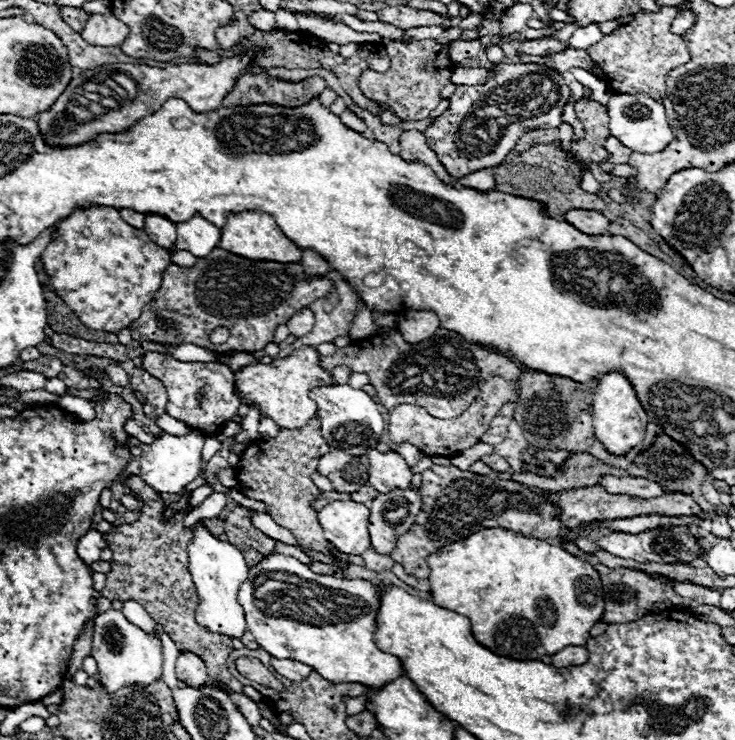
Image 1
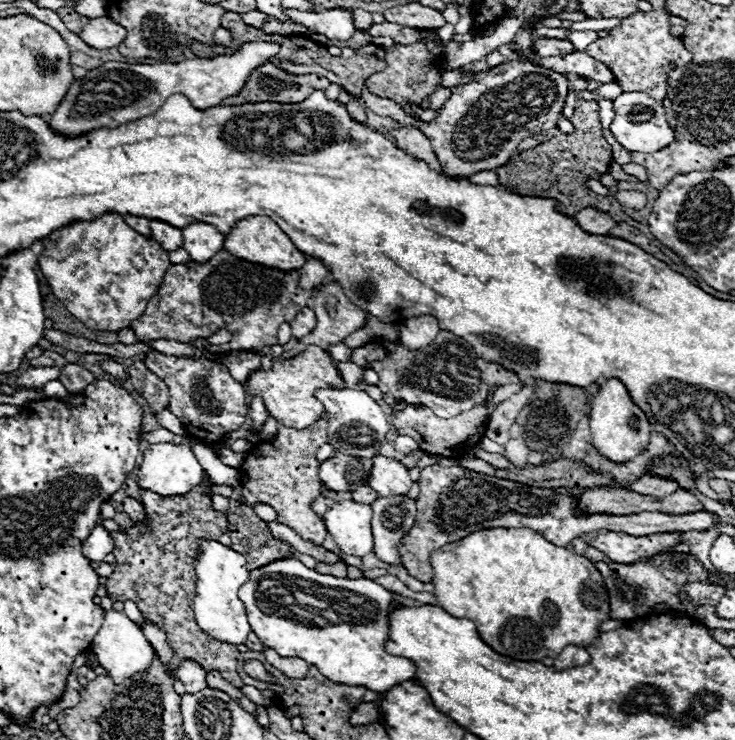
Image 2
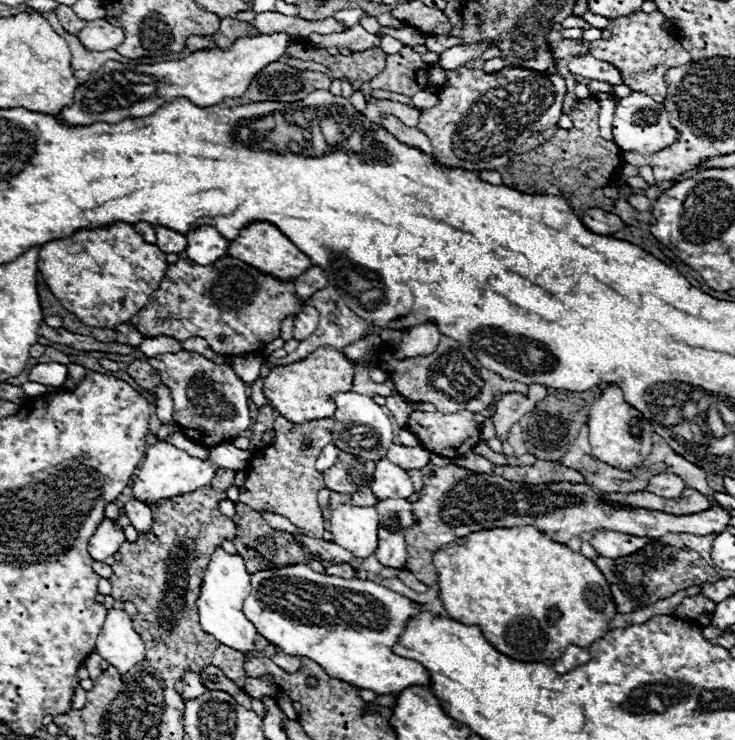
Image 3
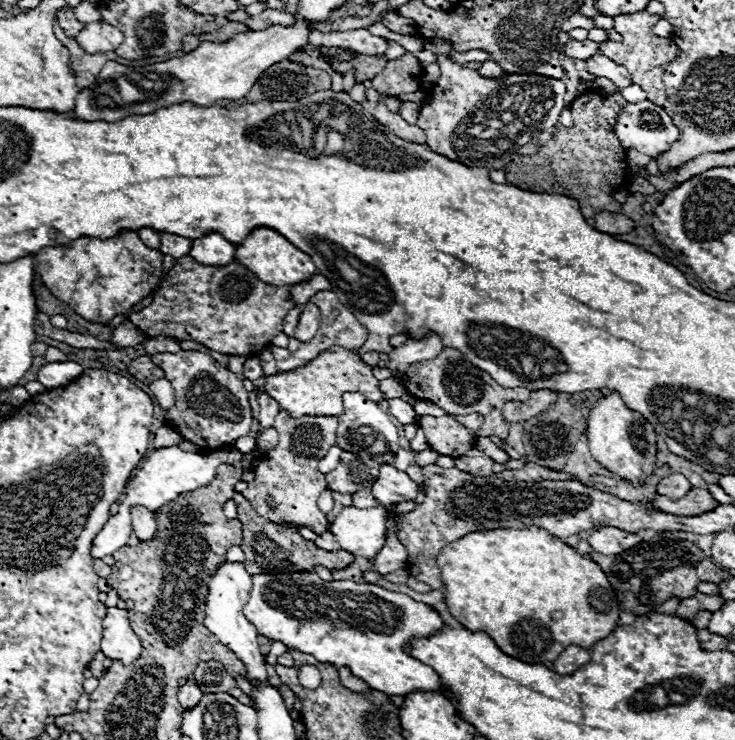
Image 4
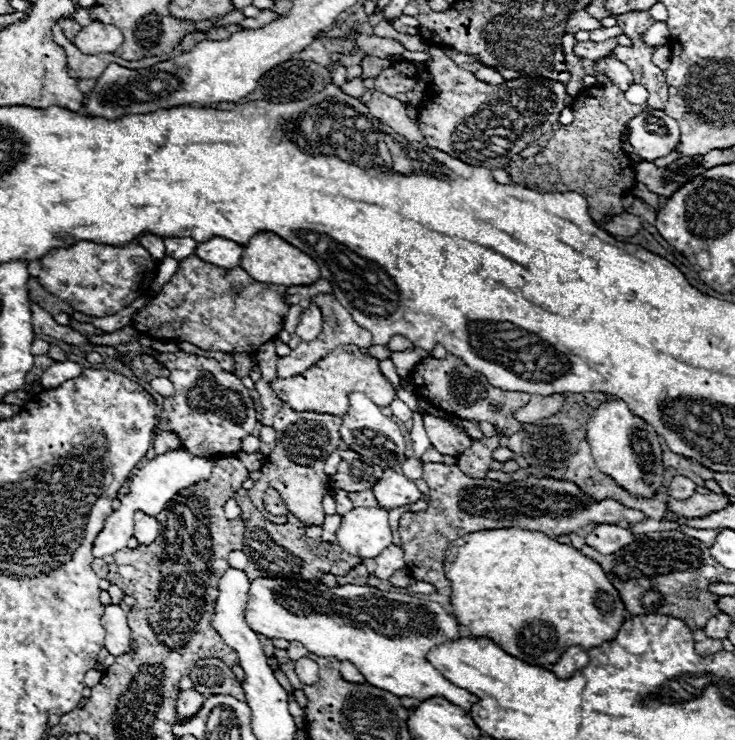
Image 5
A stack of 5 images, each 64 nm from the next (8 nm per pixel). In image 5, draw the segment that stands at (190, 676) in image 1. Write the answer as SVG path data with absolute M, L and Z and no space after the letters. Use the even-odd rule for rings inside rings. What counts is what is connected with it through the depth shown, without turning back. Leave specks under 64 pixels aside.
M194 688L182 690L182 692L178 694L178 700L176 700L176 708L178 708L180 718L186 720L186 718L194 716L194 714L200 710L202 702L204 702L204 696L202 696L200 692L196 692Z

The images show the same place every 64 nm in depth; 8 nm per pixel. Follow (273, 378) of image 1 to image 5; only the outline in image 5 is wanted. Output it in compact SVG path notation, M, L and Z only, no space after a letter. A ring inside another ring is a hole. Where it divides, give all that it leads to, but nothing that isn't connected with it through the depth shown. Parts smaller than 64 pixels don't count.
M342 346L318 360L318 364L310 366L306 372L292 376L290 380L272 380L270 388L278 394L284 406L296 412L320 412L320 414L334 414L344 416L348 412L348 394L350 392L366 392L370 400L378 406L390 406L396 398L392 384L380 374L378 360L364 356L362 350L356 346Z

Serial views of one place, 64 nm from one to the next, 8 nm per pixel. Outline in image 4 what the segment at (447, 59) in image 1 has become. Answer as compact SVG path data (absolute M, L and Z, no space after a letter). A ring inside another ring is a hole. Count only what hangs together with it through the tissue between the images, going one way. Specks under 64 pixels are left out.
M404 52L396 60L388 60L386 68L372 80L372 88L400 96L400 94L414 94L420 88L422 66L418 58L410 52Z

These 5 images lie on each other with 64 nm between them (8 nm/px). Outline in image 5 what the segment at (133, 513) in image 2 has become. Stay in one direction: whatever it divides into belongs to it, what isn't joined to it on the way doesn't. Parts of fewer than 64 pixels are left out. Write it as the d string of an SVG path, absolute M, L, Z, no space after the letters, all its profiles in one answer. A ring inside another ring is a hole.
M144 512L134 514L134 538L140 544L150 544L160 532L160 524L154 516L146 516Z

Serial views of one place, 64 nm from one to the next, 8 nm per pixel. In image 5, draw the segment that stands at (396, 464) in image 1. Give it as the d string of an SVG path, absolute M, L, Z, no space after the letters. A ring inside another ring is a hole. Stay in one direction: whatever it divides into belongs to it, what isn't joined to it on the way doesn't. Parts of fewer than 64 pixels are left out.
M386 468L382 478L374 484L374 496L378 500L378 506L392 510L404 504L414 504L418 502L422 496L422 492L416 488L414 480L406 478L402 472Z

